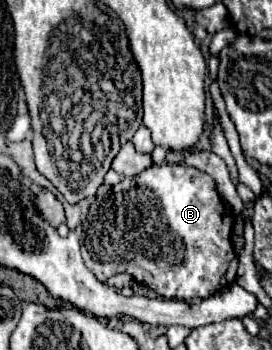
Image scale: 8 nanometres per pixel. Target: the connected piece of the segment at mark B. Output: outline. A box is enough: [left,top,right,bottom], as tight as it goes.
[83,164,237,300]

